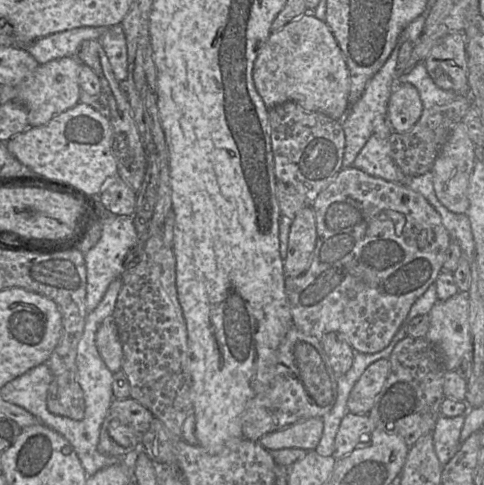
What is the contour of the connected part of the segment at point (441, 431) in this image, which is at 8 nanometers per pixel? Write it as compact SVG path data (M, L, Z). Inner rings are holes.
M464 415L456 417L439 416L432 432L434 450L442 466L446 465L460 448L460 433Z

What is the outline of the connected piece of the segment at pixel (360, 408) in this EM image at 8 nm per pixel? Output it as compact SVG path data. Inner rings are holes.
M379 359L370 364L352 388L347 411L352 414L368 415L390 372L389 359Z

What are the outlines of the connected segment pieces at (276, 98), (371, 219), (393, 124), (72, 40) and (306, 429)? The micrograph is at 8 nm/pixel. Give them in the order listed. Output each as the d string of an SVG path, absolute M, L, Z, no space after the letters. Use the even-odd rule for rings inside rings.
M310 12L269 35L254 62L252 77L255 88L268 110L292 101L305 111L320 112L341 121L350 108L350 75L342 51L327 23L317 19Z
M352 166L342 168L334 181L323 189L314 202L309 205L315 214L317 232L316 245L311 262L307 271L302 275L285 278L285 291L291 309L293 325L304 334L315 337L319 341L329 332L338 332L346 337L353 350L366 354L380 352L390 344L407 317L413 303L423 295L431 284L435 283L438 275L443 270L446 250L451 240L450 235L444 227L439 213L423 195L403 185L370 176Z
M396 84L387 106L387 120L391 129L406 133L419 120L423 105L417 89L409 84Z
M80 27L54 33L24 45L24 48L39 64L54 59L76 56L81 44L86 40L99 39L109 27Z
M313 417L261 437L258 442L268 451L286 448L315 450L323 433L322 418Z

